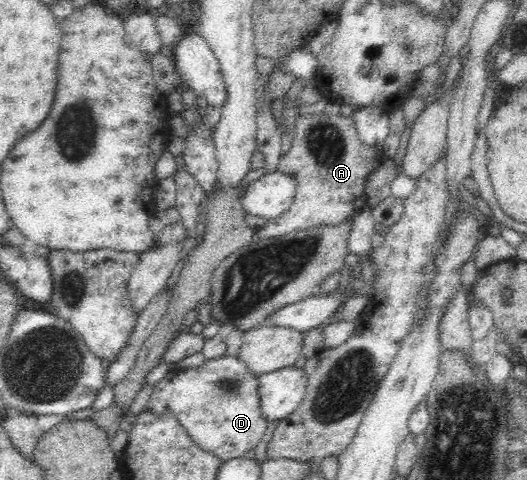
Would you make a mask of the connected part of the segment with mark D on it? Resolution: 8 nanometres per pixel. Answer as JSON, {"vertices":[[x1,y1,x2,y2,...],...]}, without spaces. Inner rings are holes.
{"vertices":[[238,357,206,359,200,368,171,371,153,385,145,410,174,416,198,448,223,463,255,450,266,436,268,419,262,415,258,386,258,376]]}

